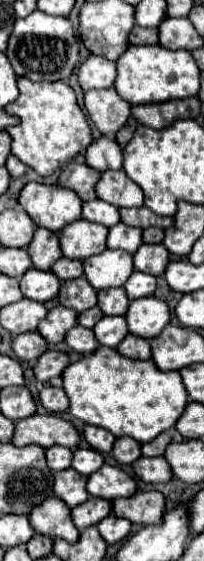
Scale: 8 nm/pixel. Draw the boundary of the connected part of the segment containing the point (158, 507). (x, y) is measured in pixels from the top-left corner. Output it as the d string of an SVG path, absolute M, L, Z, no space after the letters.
M135 492L129 498L113 500L113 514L127 518L133 524L157 524L163 518L165 498L161 492Z

